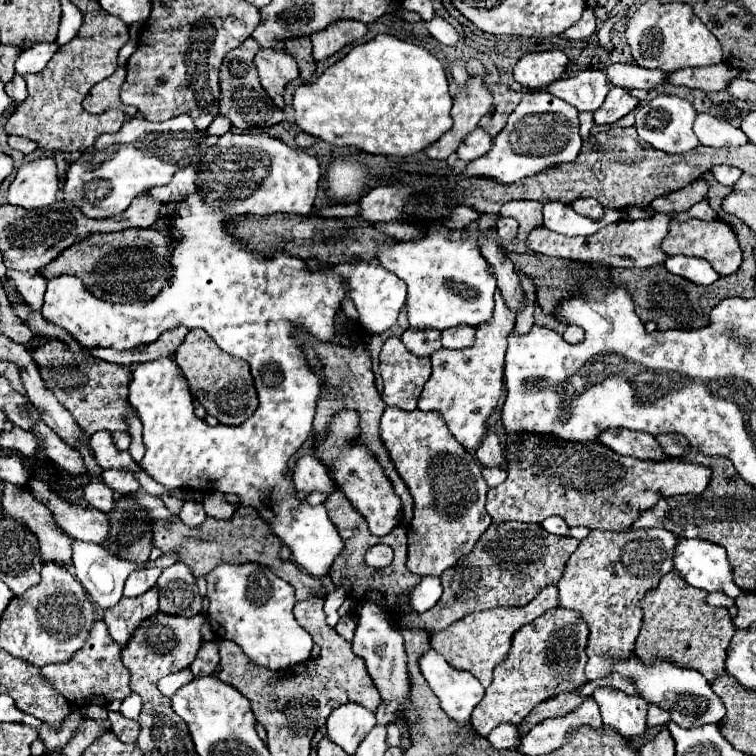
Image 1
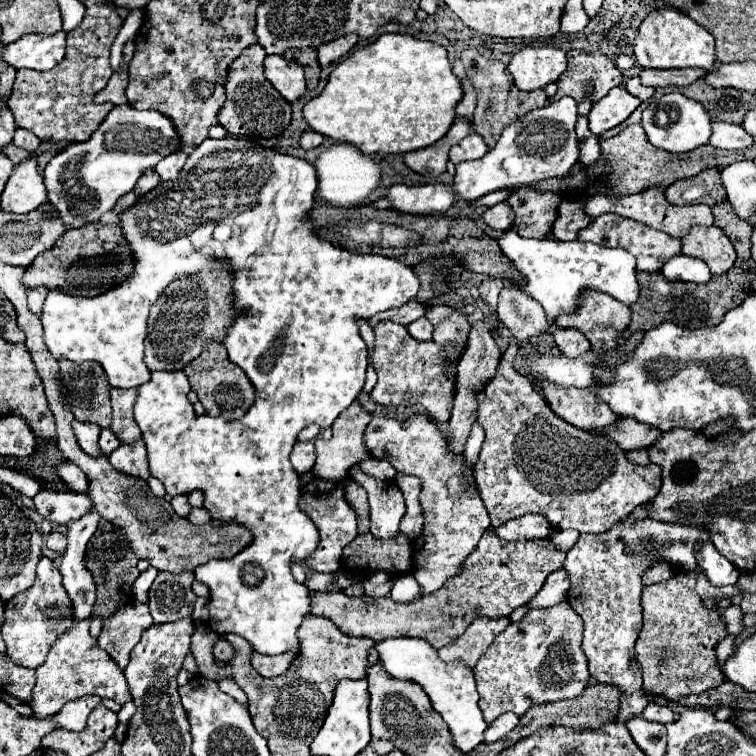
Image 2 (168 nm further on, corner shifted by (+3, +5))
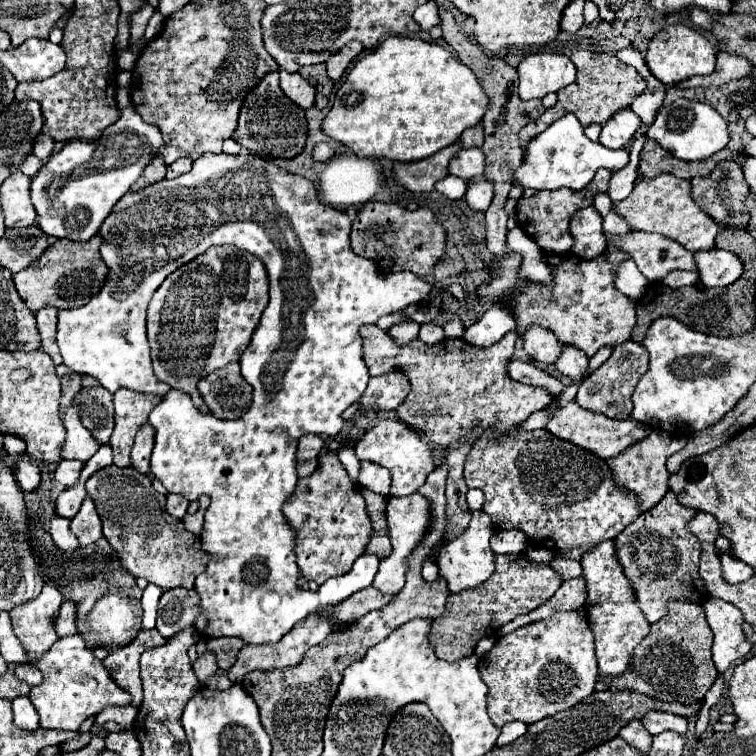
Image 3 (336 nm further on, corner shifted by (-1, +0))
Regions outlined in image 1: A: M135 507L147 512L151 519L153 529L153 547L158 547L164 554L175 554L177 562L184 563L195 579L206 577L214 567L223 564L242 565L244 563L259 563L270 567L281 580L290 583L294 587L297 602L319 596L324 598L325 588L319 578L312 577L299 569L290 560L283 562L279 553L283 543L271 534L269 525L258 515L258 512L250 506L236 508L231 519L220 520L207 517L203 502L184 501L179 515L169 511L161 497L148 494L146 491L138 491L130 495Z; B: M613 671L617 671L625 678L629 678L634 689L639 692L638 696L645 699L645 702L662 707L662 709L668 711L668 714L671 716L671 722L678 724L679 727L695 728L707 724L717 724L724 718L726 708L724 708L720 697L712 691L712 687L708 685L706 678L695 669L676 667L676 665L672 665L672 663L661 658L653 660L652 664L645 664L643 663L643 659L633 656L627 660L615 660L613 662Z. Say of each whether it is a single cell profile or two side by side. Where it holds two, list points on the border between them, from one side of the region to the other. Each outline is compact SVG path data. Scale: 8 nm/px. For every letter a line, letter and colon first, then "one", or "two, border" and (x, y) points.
A: two, border (179, 515), (179, 518), (187, 526), (197, 526), (207, 517)
B: one

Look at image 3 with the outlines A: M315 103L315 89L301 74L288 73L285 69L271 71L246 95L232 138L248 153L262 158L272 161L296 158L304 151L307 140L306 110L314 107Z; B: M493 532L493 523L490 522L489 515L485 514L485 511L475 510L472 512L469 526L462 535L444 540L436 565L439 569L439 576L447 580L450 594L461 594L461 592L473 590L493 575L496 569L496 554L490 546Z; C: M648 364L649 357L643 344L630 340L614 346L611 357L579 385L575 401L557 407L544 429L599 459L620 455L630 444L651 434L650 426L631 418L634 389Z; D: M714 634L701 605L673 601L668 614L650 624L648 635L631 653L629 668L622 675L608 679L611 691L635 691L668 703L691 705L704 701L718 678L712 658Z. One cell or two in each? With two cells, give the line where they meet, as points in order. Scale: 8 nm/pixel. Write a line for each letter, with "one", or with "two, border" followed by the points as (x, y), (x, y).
A: two, border (278, 72), (280, 88), (305, 110)
B: one
C: two, border (575, 402), (588, 410), (601, 412), (611, 418), (619, 420), (631, 418)
D: one

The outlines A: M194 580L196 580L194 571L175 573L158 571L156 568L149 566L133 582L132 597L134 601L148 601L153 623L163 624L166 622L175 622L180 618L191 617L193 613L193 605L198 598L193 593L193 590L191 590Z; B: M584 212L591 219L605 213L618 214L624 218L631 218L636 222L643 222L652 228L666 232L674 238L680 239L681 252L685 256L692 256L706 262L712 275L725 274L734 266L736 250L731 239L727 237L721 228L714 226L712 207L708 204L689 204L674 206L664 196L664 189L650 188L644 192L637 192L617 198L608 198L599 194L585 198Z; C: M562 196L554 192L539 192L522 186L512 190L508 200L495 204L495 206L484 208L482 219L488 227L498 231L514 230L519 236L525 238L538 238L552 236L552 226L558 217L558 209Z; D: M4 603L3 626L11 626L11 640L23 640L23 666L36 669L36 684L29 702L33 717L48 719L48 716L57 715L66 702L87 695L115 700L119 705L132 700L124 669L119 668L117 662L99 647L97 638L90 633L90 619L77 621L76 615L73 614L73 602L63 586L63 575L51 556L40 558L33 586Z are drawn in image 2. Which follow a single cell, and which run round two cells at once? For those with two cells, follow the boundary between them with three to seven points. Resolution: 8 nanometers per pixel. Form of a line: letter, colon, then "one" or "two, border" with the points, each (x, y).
A: two, border (158, 571), (147, 592), (148, 600)
B: two, border (713, 225), (695, 224), (679, 238)
C: two, border (506, 200), (513, 213), (512, 228)
D: two, border (78, 621), (52, 644), (45, 659), (36, 669)

